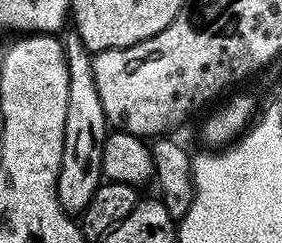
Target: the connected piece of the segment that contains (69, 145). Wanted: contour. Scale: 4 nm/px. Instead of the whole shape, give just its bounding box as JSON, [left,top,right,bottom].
[57,29,111,217]

